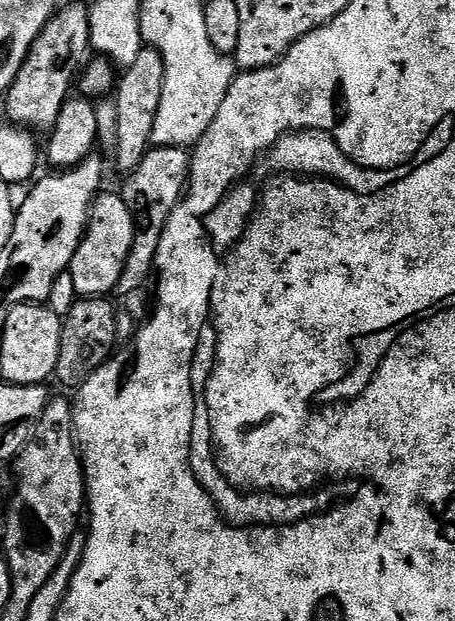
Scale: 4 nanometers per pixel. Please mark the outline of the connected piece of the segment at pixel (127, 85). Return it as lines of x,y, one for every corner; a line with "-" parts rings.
144,46
130,67
122,72
120,83
116,84
113,98
115,97
115,163
121,173
128,173
136,169
141,159
150,148
153,125
156,123
157,108
161,103
161,90
164,87
164,60
160,53
151,46

